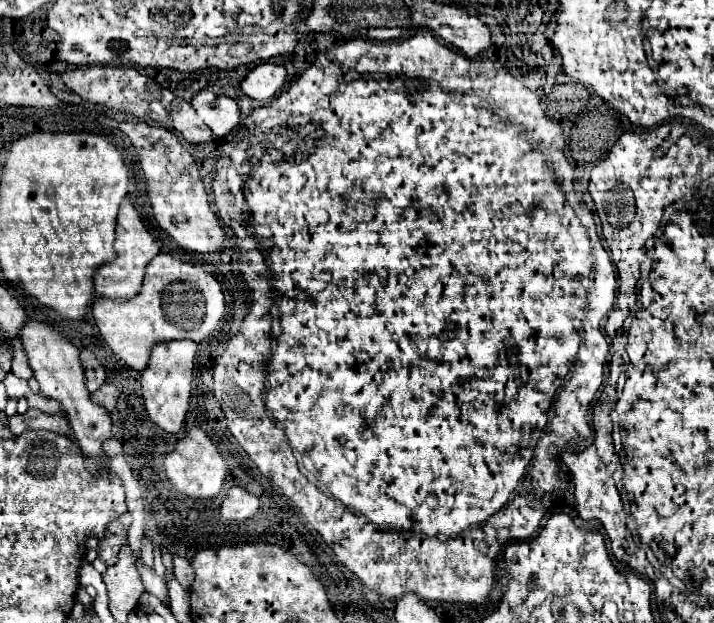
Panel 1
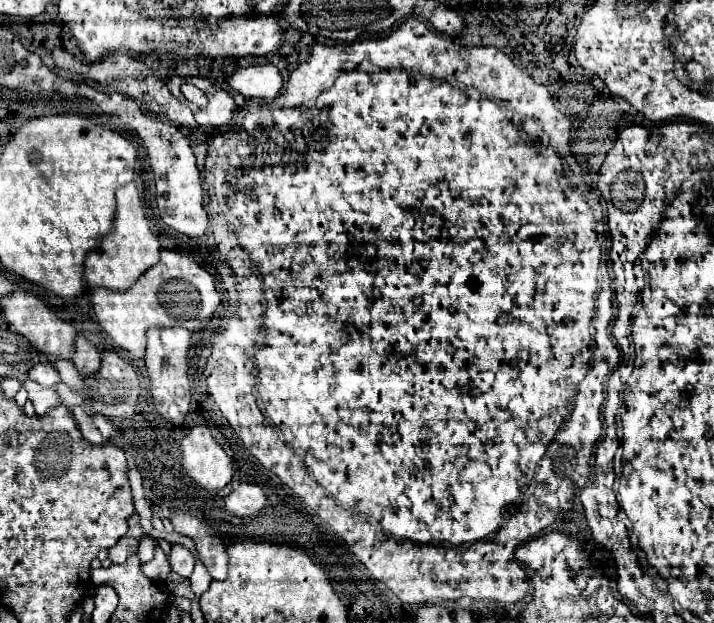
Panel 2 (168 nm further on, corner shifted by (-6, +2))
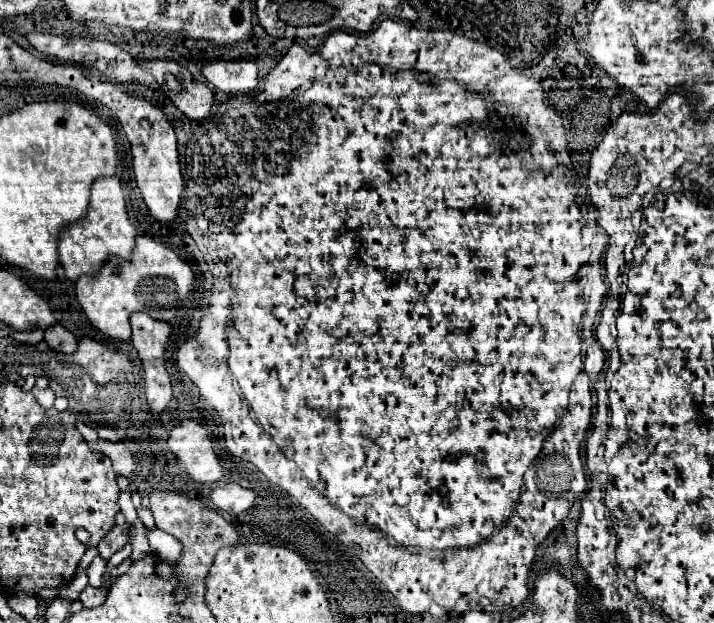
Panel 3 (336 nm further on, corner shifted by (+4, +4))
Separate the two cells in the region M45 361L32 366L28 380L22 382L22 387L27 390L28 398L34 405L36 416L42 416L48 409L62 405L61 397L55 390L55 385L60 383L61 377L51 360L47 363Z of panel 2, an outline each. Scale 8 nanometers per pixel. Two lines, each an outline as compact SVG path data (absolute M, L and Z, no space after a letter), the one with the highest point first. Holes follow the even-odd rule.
M42 360L32 366L29 370L28 380L35 381L45 388L55 388L55 385L60 383L61 377L59 376L57 369L55 369L55 366L52 365L51 360L48 360L47 363L45 363L45 361L46 360Z
M24 380L22 387L27 390L28 398L34 405L36 416L42 416L48 409L62 405L61 397L54 387L45 388L32 380Z

